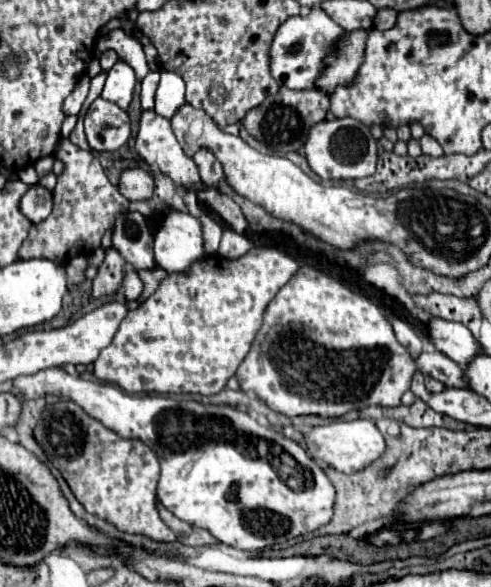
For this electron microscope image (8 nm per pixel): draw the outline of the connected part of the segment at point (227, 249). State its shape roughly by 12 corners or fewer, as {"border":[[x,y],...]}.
{"border":[[230,227],[223,230],[218,254],[228,259],[245,255],[252,241]]}

